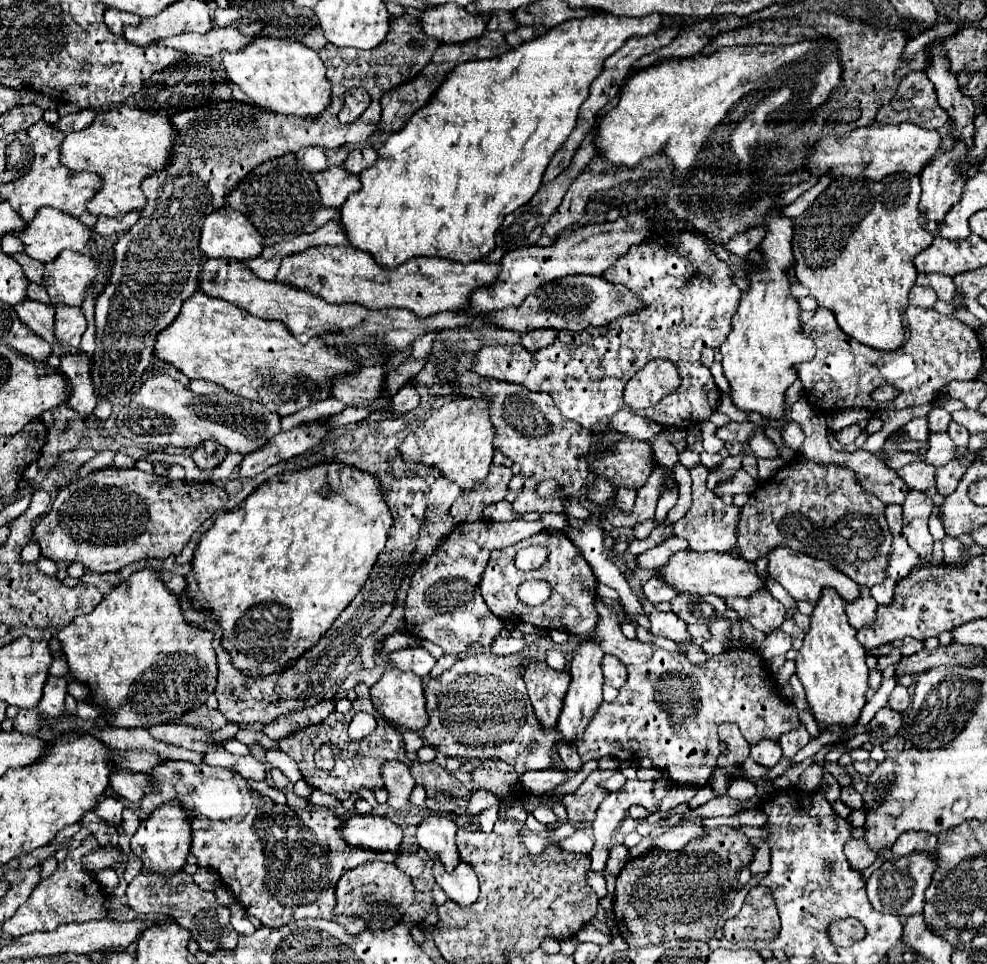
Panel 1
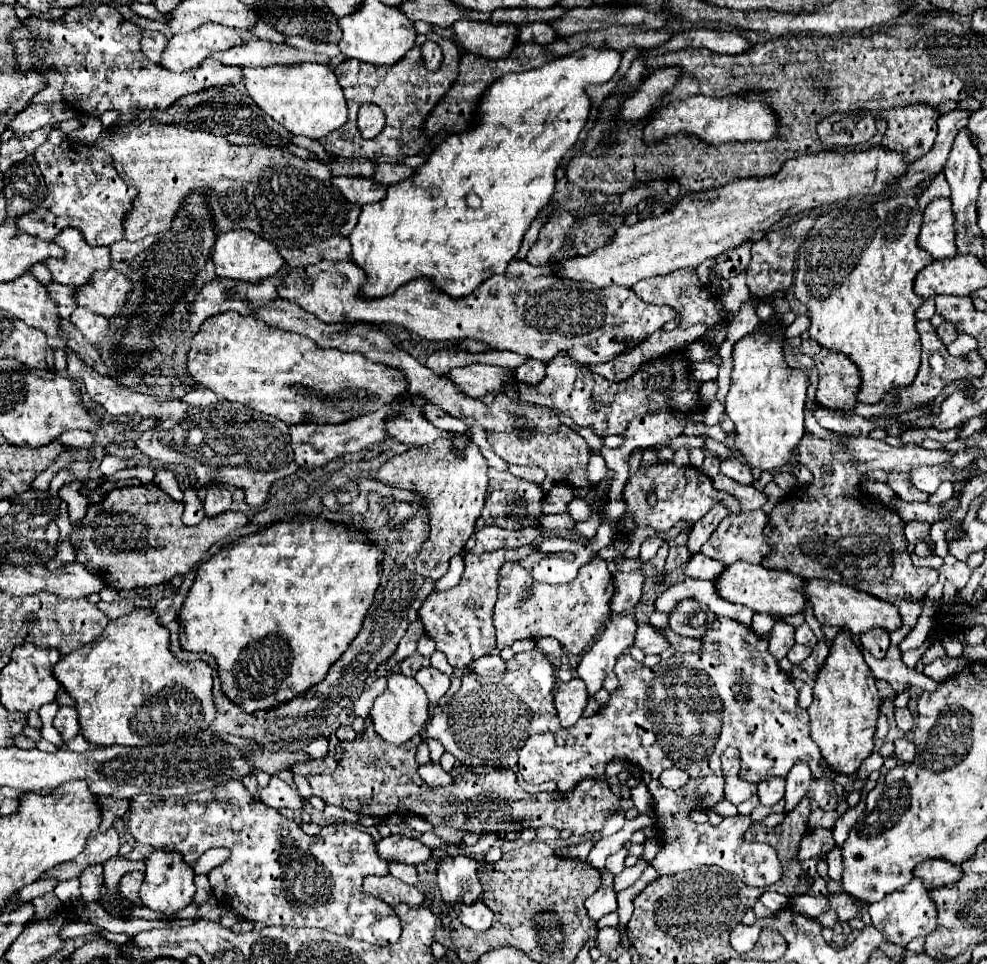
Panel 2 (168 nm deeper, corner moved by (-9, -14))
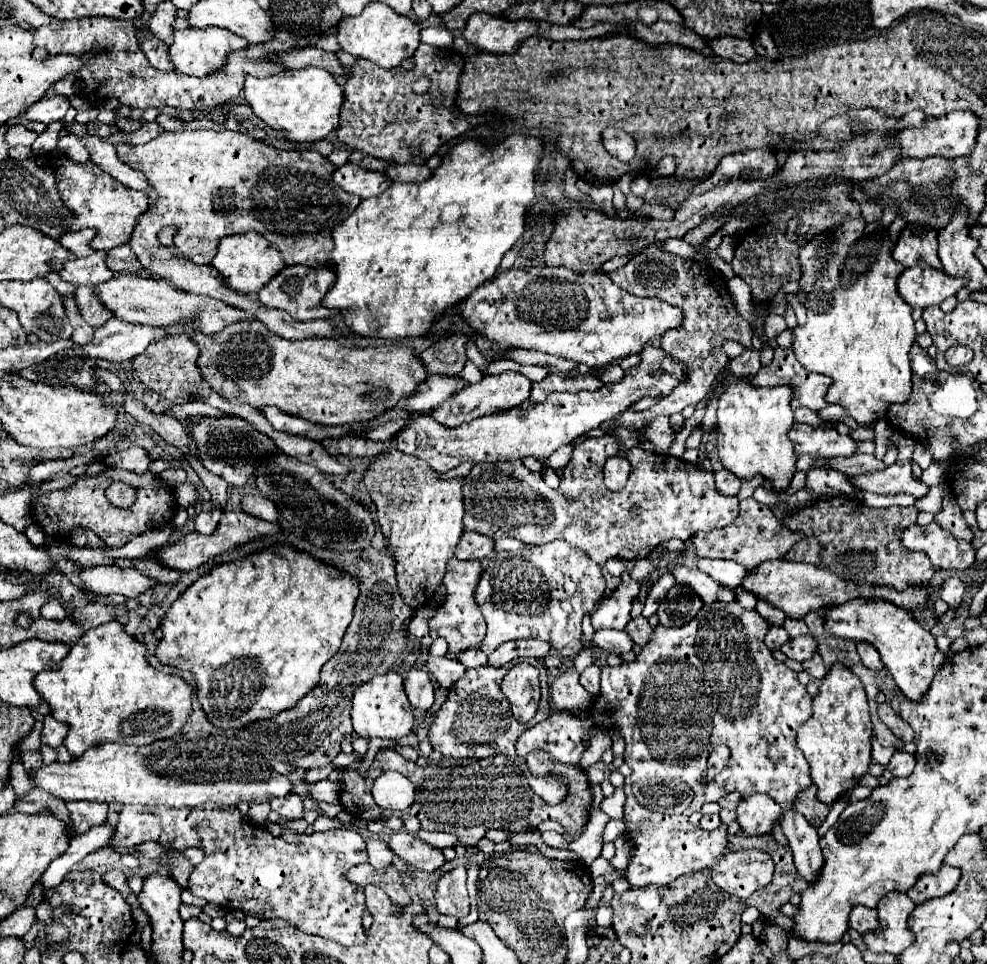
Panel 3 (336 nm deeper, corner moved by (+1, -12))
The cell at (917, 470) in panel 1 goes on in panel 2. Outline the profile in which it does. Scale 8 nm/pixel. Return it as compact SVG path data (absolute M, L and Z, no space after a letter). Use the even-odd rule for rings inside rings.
M886 472L886 480L884 480L902 500L906 502L928 502L930 494L916 490L914 486L910 486L910 480L906 474L898 474L898 472Z

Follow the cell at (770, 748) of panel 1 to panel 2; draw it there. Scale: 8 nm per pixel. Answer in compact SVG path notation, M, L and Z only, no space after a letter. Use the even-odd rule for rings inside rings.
M770 778L770 782L760 782L758 784L758 798L762 806L774 806L784 798L784 778Z

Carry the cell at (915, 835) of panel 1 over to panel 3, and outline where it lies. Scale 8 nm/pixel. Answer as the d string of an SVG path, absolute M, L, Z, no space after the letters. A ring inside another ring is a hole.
M942 864L938 874L932 876L920 876L912 888L908 888L908 896L914 900L914 904L922 904L924 900L944 896L956 888L960 880L960 870L948 864Z

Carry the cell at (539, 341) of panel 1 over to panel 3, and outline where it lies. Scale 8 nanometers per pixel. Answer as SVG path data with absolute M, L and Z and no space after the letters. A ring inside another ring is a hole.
M504 372L498 376L484 376L482 382L468 384L466 388L456 392L446 404L432 410L430 416L444 426L458 426L458 424L464 424L478 416L494 414L496 410L506 410L506 408L514 408L514 406L522 404L530 396L530 386L532 386L532 382L520 372Z

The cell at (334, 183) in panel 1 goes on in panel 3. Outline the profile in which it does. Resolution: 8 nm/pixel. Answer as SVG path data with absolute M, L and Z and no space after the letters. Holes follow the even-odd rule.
M354 164L340 166L332 174L332 178L342 190L346 190L348 194L356 194L360 198L380 196L390 186L390 180L382 172L364 170L364 168L354 166Z

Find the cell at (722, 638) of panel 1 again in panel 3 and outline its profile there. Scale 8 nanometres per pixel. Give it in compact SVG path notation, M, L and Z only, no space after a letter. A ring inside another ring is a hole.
M678 566L674 570L674 574L676 574L678 584L690 586L706 606L710 606L714 602L720 602L720 604L734 604L736 602L736 596L728 586L720 586L710 576L700 572L698 568Z

